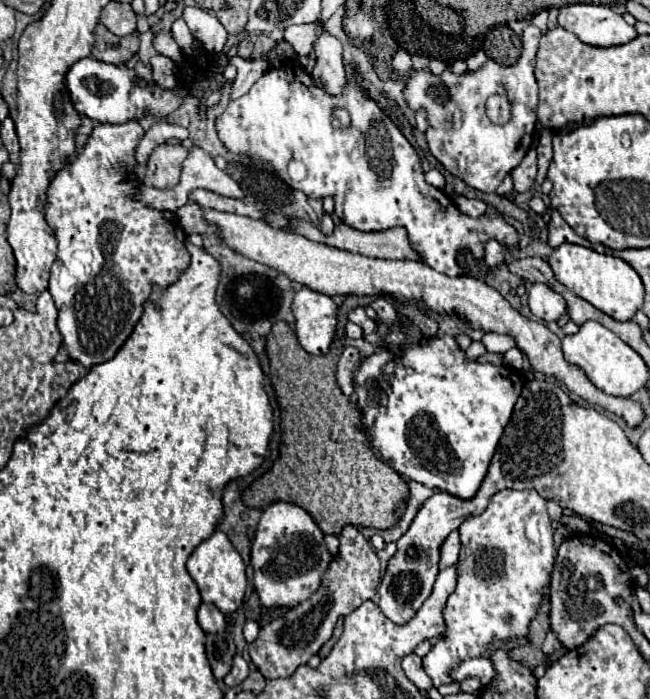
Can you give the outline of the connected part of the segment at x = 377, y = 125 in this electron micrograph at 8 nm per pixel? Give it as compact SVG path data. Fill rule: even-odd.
M285 62L281 66L271 66L253 86L251 90L231 100L227 110L217 118L215 124L217 136L223 142L223 146L237 154L247 156L255 166L263 164L269 172L275 172L281 180L285 180L295 190L301 190L307 194L307 182L347 182L349 190L343 200L343 212L341 220L357 230L373 232L373 230L385 230L393 226L405 226L409 232L411 246L421 254L421 262L431 266L433 270L447 274L447 276L461 276L463 270L457 264L457 250L467 248L475 258L483 256L483 246L489 238L495 238L507 246L517 246L519 236L511 224L507 224L497 210L487 210L481 218L469 218L463 212L457 210L453 200L449 196L433 186L429 186L423 178L421 160L415 152L415 148L409 144L409 140L403 136L399 126L389 118L385 110L363 90L361 78L357 72L357 64L351 62L347 66L347 84L343 88L343 94L329 94L325 92L315 78L297 62ZM337 108L343 108L351 116L351 124L345 128L333 126L333 112ZM291 160L301 162L307 168L307 176L299 182L291 180L287 174L287 166Z

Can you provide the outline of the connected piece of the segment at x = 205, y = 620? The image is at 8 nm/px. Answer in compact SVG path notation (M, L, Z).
M201 604L199 612L197 612L197 620L199 620L199 626L211 634L217 634L227 628L223 612L213 604Z

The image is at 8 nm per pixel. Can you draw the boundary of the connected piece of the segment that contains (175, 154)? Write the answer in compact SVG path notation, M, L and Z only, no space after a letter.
M173 144L157 146L149 158L145 186L153 186L159 190L173 188L177 184L177 178L181 176L181 166L185 158L187 150L183 146Z

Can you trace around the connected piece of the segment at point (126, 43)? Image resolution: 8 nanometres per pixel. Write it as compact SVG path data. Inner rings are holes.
M99 24L95 30L95 46L93 46L91 56L107 64L123 66L133 58L133 54L137 54L137 48L139 48L137 34L119 38L111 34L103 24Z

